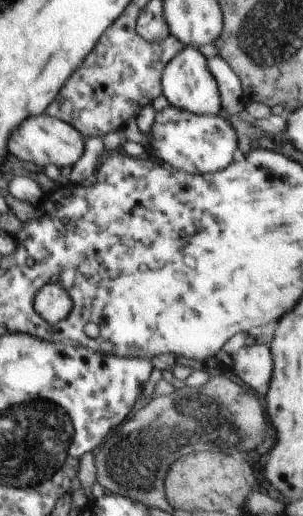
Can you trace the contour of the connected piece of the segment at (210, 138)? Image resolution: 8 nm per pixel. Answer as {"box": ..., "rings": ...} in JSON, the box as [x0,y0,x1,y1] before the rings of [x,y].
{"box":[148,105,238,174],"rings":[[[171,105],[156,112],[150,134],[152,141],[149,144],[148,154],[158,161],[172,166],[175,170],[189,174],[205,174],[223,170],[233,161],[233,152],[238,146],[236,132],[226,115],[196,115]]]}

